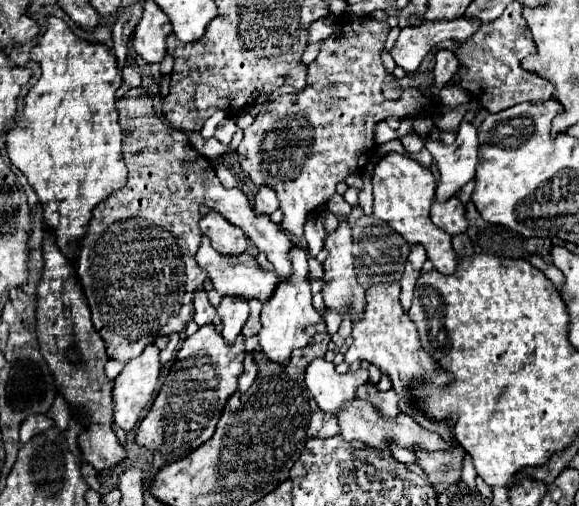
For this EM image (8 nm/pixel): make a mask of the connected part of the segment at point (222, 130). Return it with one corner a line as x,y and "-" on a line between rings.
225,118
225,120
217,126
217,130
215,130
215,138
217,138
219,142
223,142
223,144
229,144
235,132
237,132
235,120
233,120
233,118

